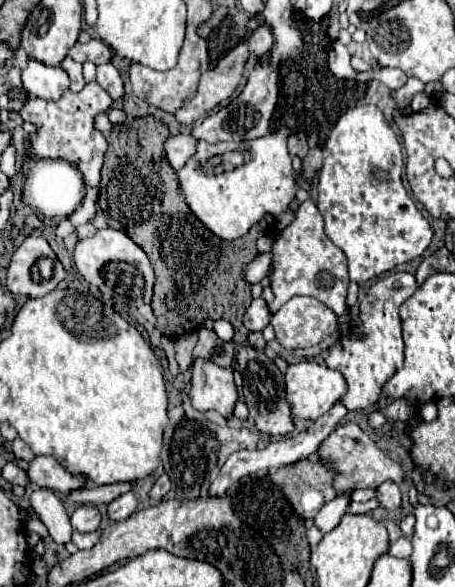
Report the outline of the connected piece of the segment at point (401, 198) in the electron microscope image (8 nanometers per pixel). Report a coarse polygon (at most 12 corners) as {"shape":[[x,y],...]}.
{"shape":[[376,105],[332,127],[326,235],[362,283],[420,257],[428,219]]}

